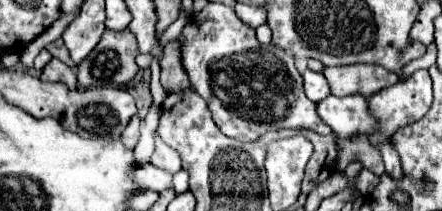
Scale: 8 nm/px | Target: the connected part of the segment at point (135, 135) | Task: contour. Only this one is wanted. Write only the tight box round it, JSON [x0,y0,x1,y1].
[121,117,139,149]

